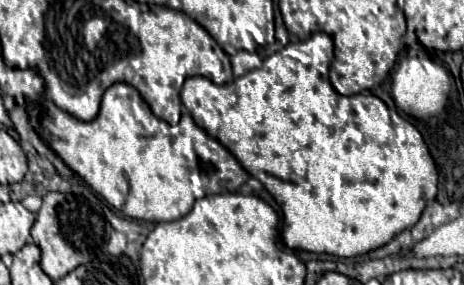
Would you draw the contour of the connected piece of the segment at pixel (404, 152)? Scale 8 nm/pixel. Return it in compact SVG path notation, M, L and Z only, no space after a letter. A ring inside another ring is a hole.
M313 34L307 40L290 42L287 48L269 56L263 68L239 76L231 84L219 86L203 76L191 76L183 84L181 100L195 124L209 136L219 138L241 166L273 194L283 210L283 242L291 250L349 258L381 248L395 234L415 226L425 204L437 194L437 168L419 130L385 106L383 100L373 94L341 96L333 88L329 82L333 48L328 34Z

